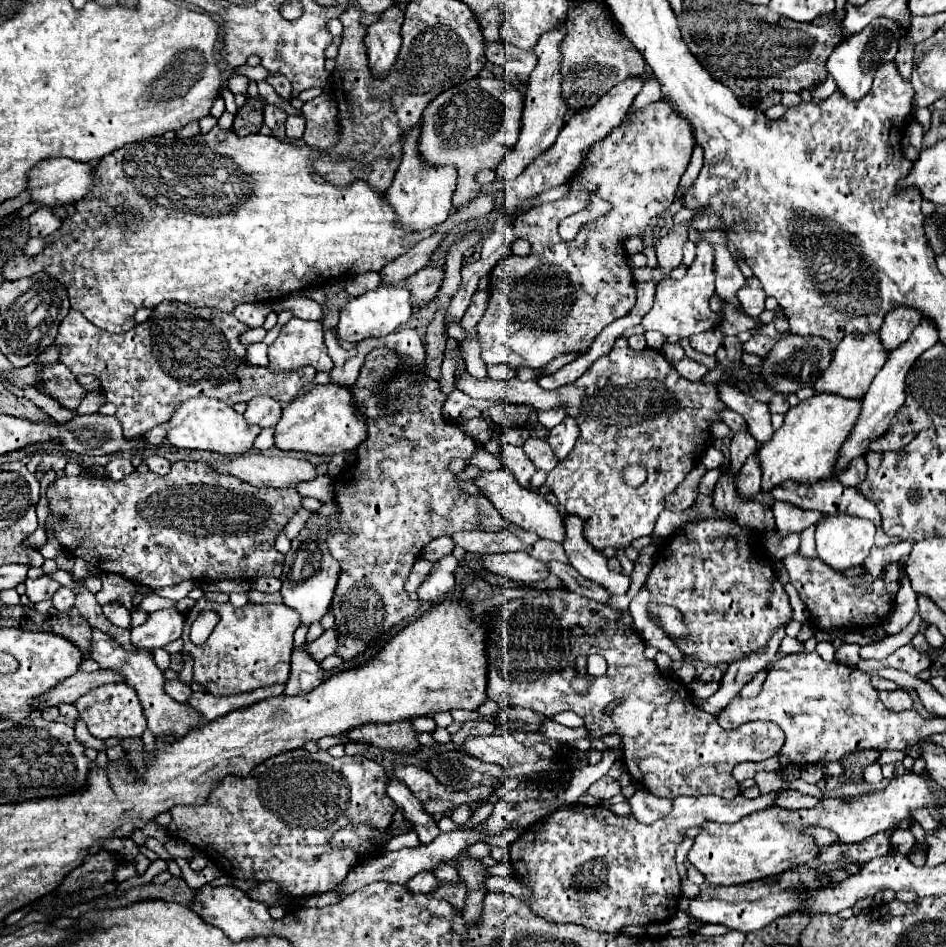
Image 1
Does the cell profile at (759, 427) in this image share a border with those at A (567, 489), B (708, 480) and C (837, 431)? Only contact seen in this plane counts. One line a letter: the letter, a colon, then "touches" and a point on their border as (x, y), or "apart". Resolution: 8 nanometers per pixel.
A: touches (721, 397)
B: apart
C: touches (769, 440)

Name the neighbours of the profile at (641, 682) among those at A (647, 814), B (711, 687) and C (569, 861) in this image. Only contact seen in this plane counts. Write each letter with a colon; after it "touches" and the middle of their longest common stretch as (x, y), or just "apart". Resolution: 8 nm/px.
A: touches (654, 794)
B: touches (689, 690)
C: touches (707, 794)

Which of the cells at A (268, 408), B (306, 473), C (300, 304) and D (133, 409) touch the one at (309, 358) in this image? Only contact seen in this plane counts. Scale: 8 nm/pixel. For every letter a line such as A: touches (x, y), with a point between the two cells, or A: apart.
A: apart
B: apart
C: touches (307, 319)
D: touches (293, 369)

